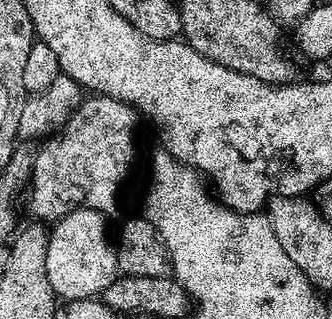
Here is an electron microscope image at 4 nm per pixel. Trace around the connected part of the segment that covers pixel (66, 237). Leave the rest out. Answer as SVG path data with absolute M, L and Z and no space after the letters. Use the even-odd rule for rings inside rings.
M76 207L69 211L54 223L48 235L46 277L50 288L62 301L94 299L102 295L119 272L116 249L108 234L108 219L104 213L92 208Z

